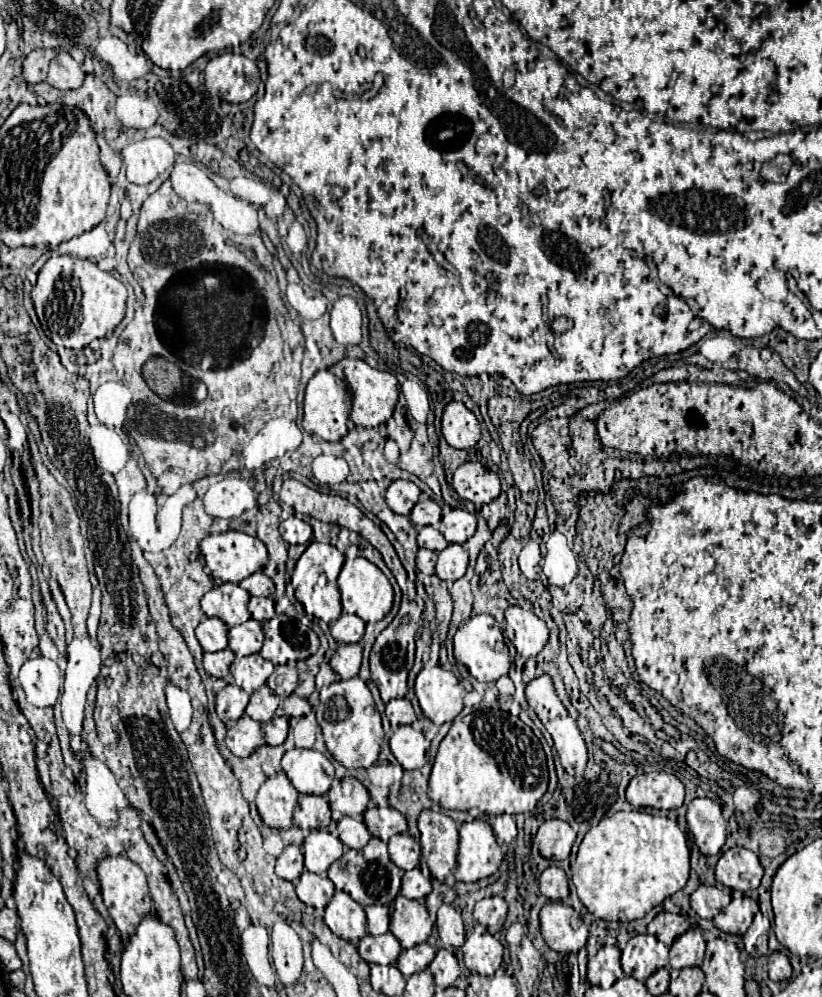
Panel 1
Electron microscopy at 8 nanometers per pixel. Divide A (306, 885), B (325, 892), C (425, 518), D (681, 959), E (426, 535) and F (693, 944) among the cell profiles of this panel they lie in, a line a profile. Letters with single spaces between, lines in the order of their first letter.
A B
C
D F
E

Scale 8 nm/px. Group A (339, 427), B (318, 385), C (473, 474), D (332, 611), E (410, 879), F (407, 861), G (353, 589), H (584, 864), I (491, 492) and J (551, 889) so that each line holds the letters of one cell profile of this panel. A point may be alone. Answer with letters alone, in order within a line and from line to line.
A B
C I
D
E
F
G
H
J

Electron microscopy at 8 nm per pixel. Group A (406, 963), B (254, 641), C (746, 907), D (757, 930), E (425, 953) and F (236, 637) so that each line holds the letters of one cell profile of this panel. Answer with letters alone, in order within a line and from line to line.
A E
B F
C
D

